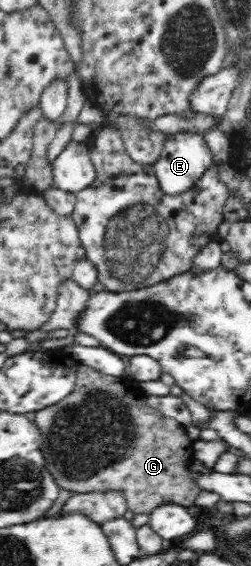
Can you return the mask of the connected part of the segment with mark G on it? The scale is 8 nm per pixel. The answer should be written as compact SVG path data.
M80 365L76 370L73 390L53 406L36 411L35 424L42 438L46 468L61 489L74 494L122 490L132 513L151 513L168 503L189 507L202 492L191 481L187 466L193 460L192 446L185 426L146 402L146 392L135 380L122 374L109 376L94 368Z

